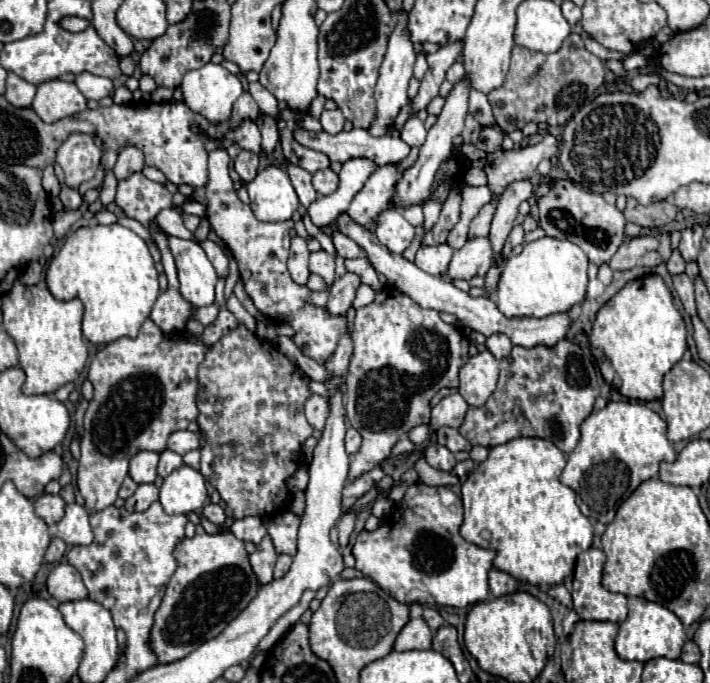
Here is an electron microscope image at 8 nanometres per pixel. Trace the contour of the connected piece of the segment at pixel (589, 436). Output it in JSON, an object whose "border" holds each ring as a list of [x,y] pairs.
{"border":[[[608,402],[582,422],[580,432],[582,438],[570,452],[560,482],[576,492],[584,516],[602,524],[612,522],[616,508],[640,486],[640,482],[658,478],[662,460],[676,460],[676,452],[666,438],[664,418],[645,402]]]}

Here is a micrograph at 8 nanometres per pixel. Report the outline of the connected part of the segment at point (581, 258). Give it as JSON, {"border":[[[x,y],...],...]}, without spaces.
{"border":[[[538,238],[524,244],[524,250],[510,256],[504,264],[498,282],[498,308],[506,316],[544,318],[558,312],[568,312],[574,304],[584,302],[588,284],[588,258],[580,246],[570,240]]]}

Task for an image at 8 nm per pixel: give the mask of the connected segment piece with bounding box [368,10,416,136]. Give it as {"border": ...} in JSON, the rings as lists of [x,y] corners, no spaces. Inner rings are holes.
{"border":[[[398,10],[396,12],[398,24],[390,36],[388,42],[388,52],[384,56],[382,68],[380,68],[380,76],[378,76],[378,84],[376,84],[376,106],[378,106],[378,116],[372,122],[372,128],[368,130],[372,136],[382,136],[386,134],[386,126],[390,126],[398,114],[398,110],[408,102],[408,80],[412,78],[412,68],[416,62],[416,50],[414,44],[410,40],[410,32],[408,32],[408,12],[406,10]]]}

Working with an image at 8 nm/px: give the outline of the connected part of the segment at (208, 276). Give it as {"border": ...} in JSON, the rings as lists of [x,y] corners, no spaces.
{"border":[[[168,236],[168,248],[176,260],[182,296],[196,308],[210,306],[214,302],[214,286],[218,282],[218,274],[202,246],[196,240]]]}

